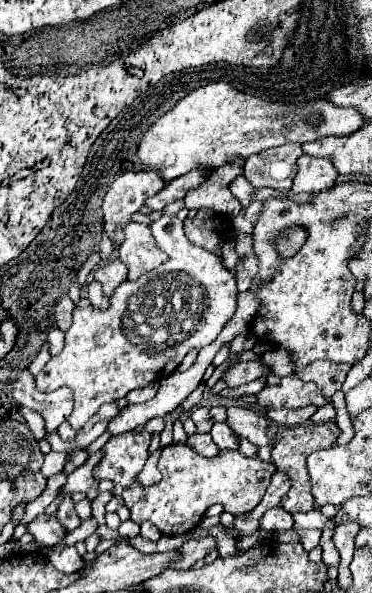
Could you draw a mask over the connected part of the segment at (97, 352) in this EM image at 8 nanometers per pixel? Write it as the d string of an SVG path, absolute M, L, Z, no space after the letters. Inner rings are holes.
M161 217L151 225L151 233L161 251L169 255L169 259L157 269L145 273L137 281L123 281L113 295L109 297L109 309L101 311L93 305L73 309L73 323L65 331L65 347L59 355L51 357L49 363L35 377L39 391L53 391L57 387L69 387L75 397L75 409L69 417L69 423L75 425L75 431L87 423L89 417L95 415L97 407L103 403L117 401L125 397L131 389L145 387L153 381L169 377L185 353L191 347L205 347L221 333L223 325L233 317L237 307L237 283L229 269L225 269L217 255L193 245L187 241L183 233L183 225L177 217Z

